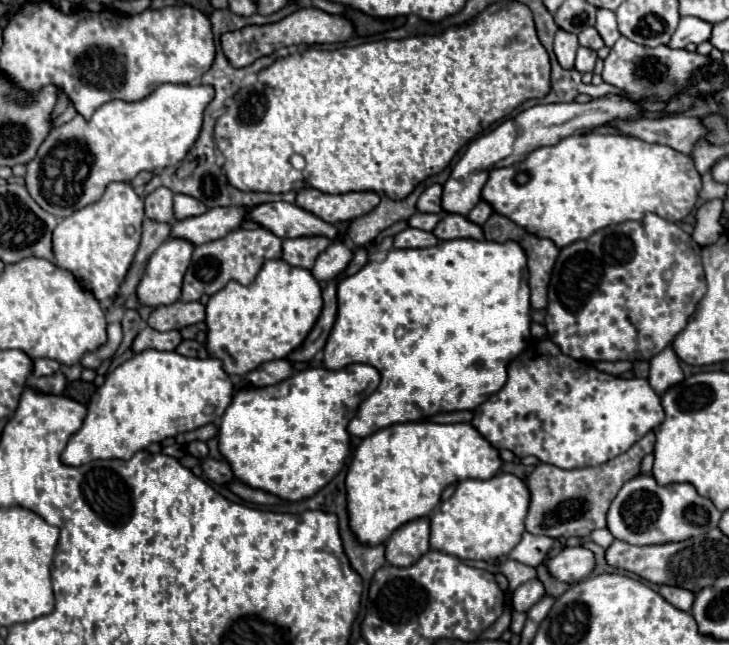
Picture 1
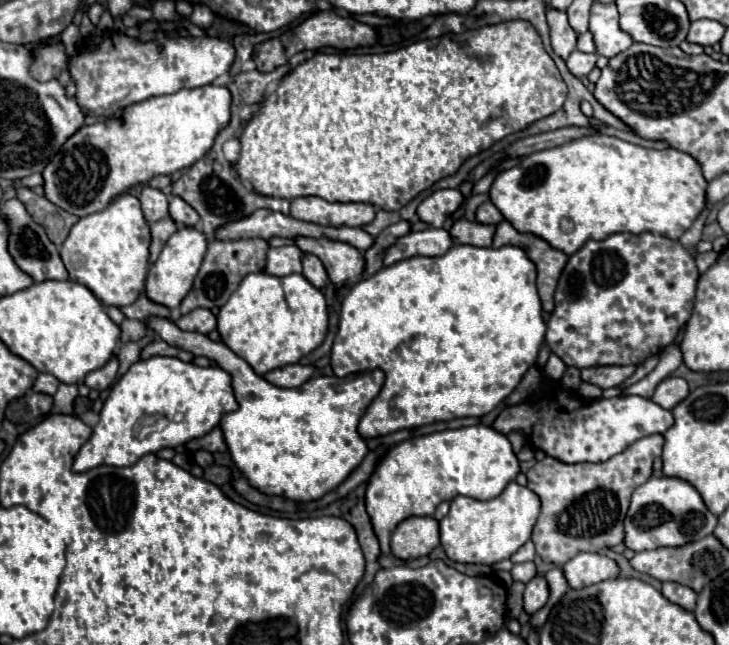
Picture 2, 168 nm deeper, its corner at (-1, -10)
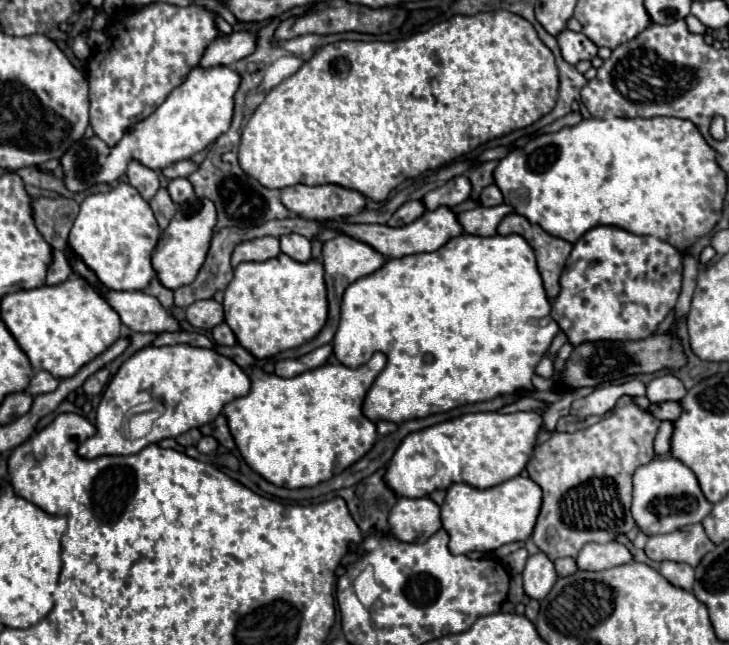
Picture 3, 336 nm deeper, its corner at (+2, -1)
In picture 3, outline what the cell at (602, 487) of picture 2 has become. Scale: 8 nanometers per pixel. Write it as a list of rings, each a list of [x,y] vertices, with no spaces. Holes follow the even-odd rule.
[[[622,395],[612,407],[610,417],[600,419],[598,423],[576,433],[556,431],[546,443],[536,447],[534,457],[530,459],[526,469],[530,473],[530,479],[536,481],[544,491],[544,503],[532,533],[532,539],[540,547],[540,551],[544,551],[550,559],[576,557],[586,543],[614,541],[618,535],[626,535],[636,525],[630,513],[632,475],[640,465],[646,465],[656,457],[652,443],[658,427],[660,421],[650,411],[640,409],[630,395]]]

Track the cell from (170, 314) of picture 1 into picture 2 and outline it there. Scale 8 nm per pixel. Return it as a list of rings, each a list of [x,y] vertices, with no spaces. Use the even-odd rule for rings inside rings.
[[[197,308],[185,316],[181,316],[177,322],[175,322],[181,330],[189,330],[189,332],[199,332],[199,334],[209,334],[211,330],[215,330],[217,326],[217,320],[213,316],[211,310],[205,310],[205,308]]]

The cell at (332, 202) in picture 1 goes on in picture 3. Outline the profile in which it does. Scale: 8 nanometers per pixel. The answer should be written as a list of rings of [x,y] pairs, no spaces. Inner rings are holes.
[[[326,183],[326,185],[292,185],[282,189],[284,207],[304,219],[340,219],[356,215],[364,209],[366,197],[358,191]]]

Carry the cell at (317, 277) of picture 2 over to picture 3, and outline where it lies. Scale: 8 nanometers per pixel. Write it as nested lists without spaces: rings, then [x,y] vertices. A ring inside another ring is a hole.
[[[290,233],[290,235],[280,235],[278,239],[280,239],[280,251],[286,253],[288,257],[296,261],[308,261],[312,257],[310,241],[306,237]]]

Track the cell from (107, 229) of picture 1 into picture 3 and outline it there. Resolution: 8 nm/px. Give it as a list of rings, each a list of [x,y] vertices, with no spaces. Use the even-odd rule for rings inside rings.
[[[118,183],[112,191],[94,193],[82,201],[68,243],[72,251],[96,271],[98,279],[108,289],[142,291],[156,275],[152,267],[152,251],[158,237],[160,227],[148,201],[144,201],[132,185]]]

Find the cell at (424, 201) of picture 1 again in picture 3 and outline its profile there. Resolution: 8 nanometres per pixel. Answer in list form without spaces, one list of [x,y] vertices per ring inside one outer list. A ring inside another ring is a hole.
[[[458,175],[458,177],[452,177],[450,181],[446,181],[442,187],[436,187],[432,189],[430,193],[424,195],[424,203],[426,203],[426,209],[436,209],[436,207],[454,207],[462,201],[466,201],[470,197],[470,191],[472,191],[472,185],[470,185],[470,179],[466,175]]]

